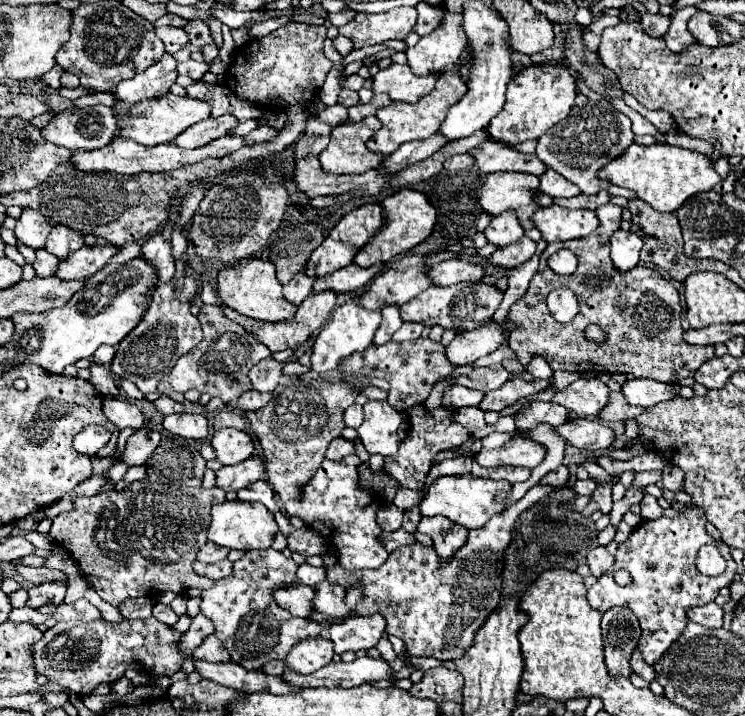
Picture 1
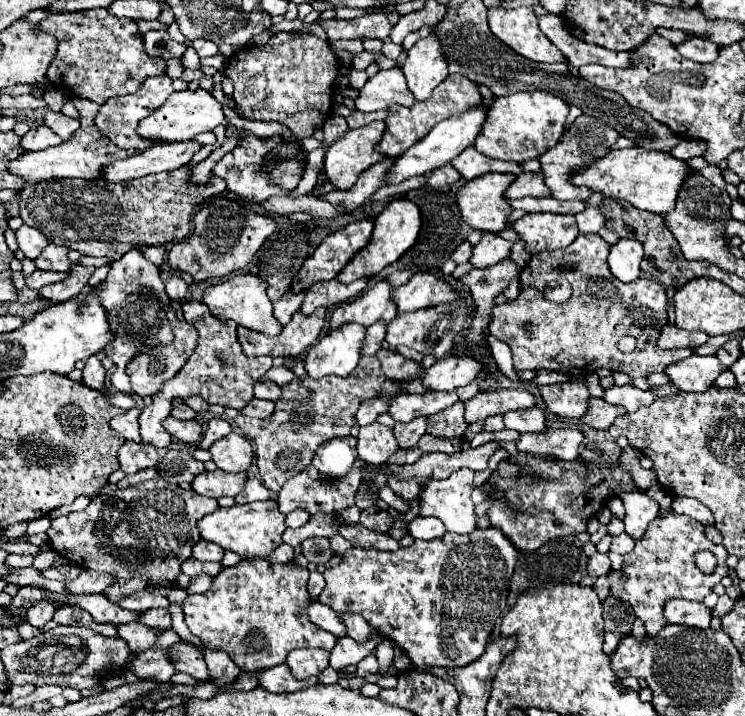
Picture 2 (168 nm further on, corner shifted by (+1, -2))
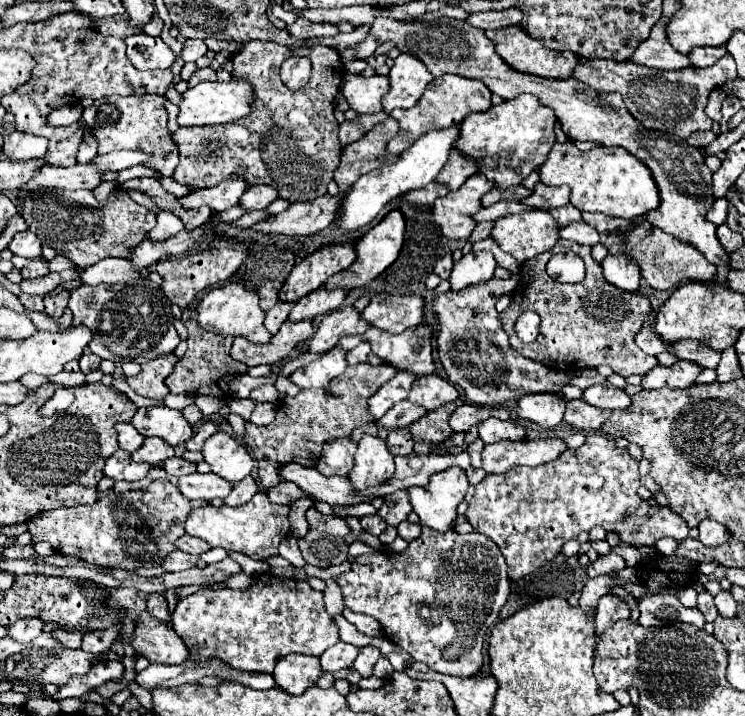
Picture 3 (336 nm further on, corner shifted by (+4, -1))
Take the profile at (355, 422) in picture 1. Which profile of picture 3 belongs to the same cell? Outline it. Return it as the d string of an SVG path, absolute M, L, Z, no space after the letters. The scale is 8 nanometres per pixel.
M407 371L397 373L391 381L387 381L373 397L369 397L369 411L375 419L381 419L395 403L407 399L411 383L415 381L415 377Z

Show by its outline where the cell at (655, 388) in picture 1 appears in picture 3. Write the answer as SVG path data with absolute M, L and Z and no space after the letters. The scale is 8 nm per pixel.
M593 385L589 389L583 391L583 397L581 397L585 403L597 407L597 409L627 409L631 405L631 397L623 391L623 389L617 389L613 385Z

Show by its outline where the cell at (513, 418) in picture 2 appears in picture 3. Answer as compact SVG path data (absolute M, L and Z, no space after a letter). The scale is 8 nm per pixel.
M487 419L477 425L479 439L483 443L497 443L497 441L521 441L525 439L525 429L515 425L513 421L501 421L501 419Z

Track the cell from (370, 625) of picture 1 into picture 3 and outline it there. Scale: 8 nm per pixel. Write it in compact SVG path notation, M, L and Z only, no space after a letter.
M339 641L337 645L329 647L329 649L319 657L319 661L321 661L323 671L335 673L335 671L339 671L339 669L349 669L349 667L353 665L353 661L357 659L357 653L359 653L357 647Z

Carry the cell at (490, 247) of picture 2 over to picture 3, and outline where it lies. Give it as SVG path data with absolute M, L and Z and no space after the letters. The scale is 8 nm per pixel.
M483 251L483 253L469 253L465 257L461 257L461 261L455 263L453 271L451 271L451 291L461 291L469 285L477 285L477 283L485 283L493 277L497 263L493 259L491 253Z

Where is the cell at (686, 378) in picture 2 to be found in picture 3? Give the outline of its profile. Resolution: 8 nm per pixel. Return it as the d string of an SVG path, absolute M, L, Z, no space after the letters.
M677 361L671 367L657 365L655 369L643 375L641 387L643 389L661 389L661 387L687 389L689 385L695 383L695 377L699 373L701 373L701 367L691 361Z

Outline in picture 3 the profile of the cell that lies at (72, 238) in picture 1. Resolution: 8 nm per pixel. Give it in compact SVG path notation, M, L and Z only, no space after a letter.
M43 257L33 259L33 261L21 271L23 279L35 279L35 277L43 277L43 275L47 275L47 273L49 273L49 269L47 269L47 263L45 263Z

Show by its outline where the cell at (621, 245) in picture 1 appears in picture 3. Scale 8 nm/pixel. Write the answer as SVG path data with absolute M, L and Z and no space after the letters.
M607 255L605 261L601 263L603 267L603 277L605 281L609 281L611 285L625 289L629 293L637 293L639 291L639 269L637 265L621 255Z

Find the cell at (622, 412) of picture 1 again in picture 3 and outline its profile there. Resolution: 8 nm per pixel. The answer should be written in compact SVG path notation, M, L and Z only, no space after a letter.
M573 399L569 401L567 409L565 409L565 421L579 429L579 431L589 431L589 429L601 429L601 425L609 419L611 411L609 409L597 409L591 407L587 403L583 403L581 399Z

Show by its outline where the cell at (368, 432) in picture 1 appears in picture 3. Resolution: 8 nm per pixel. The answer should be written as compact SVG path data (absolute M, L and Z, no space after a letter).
M363 435L359 449L355 453L353 469L349 471L349 481L355 491L365 491L367 487L383 485L393 477L395 463L385 441L379 437Z

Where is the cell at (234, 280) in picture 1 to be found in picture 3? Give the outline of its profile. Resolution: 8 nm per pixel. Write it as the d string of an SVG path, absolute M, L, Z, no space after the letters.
M227 283L223 287L215 287L209 293L205 293L205 297L197 305L197 313L199 313L199 319L197 319L199 325L207 331L213 331L219 335L231 335L231 337L241 335L247 341L259 343L259 345L265 345L271 339L271 333L263 327L265 313L259 307L257 293L247 291L239 283Z

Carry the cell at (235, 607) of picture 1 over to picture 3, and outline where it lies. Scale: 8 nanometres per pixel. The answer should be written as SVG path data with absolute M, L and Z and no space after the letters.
M257 575L255 583L247 591L199 591L187 597L181 597L171 615L173 631L185 641L189 649L189 657L193 661L209 661L219 659L221 663L247 673L273 673L279 657L291 653L315 655L319 657L325 649L339 641L337 625L333 625L333 617L325 611L323 593L313 591L307 581L295 579L279 579L273 575Z

